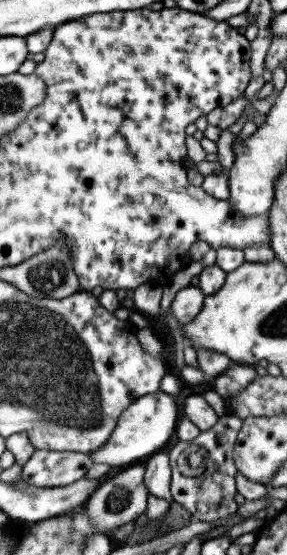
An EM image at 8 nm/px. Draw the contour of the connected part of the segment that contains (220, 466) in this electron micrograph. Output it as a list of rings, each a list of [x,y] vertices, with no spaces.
[[[228,413],[219,416],[216,423],[189,441],[178,441],[169,448],[168,465],[170,469],[169,493],[173,502],[179,503],[186,511],[199,519],[213,523],[235,513],[238,505],[234,497],[234,475],[237,472],[232,458],[233,444],[241,426],[241,419]]]

